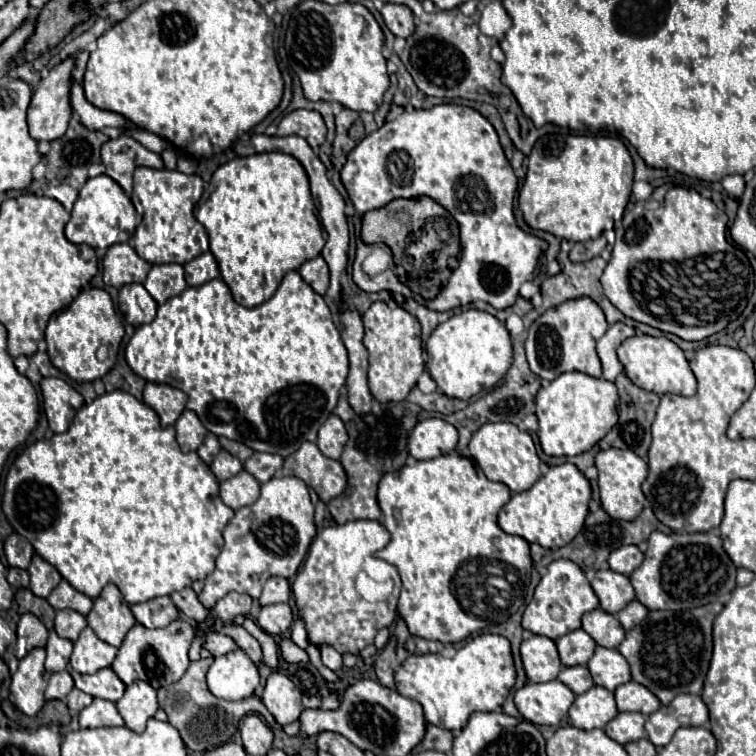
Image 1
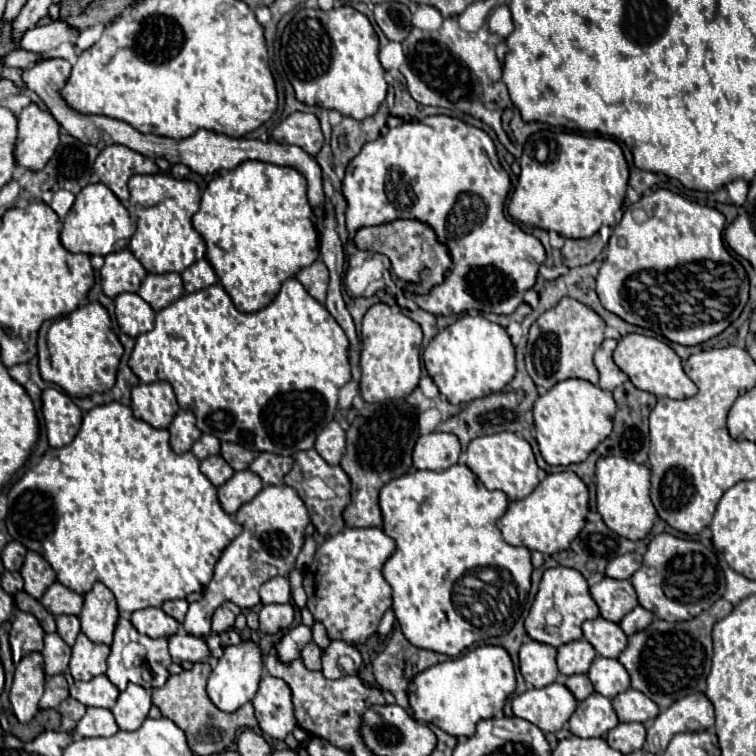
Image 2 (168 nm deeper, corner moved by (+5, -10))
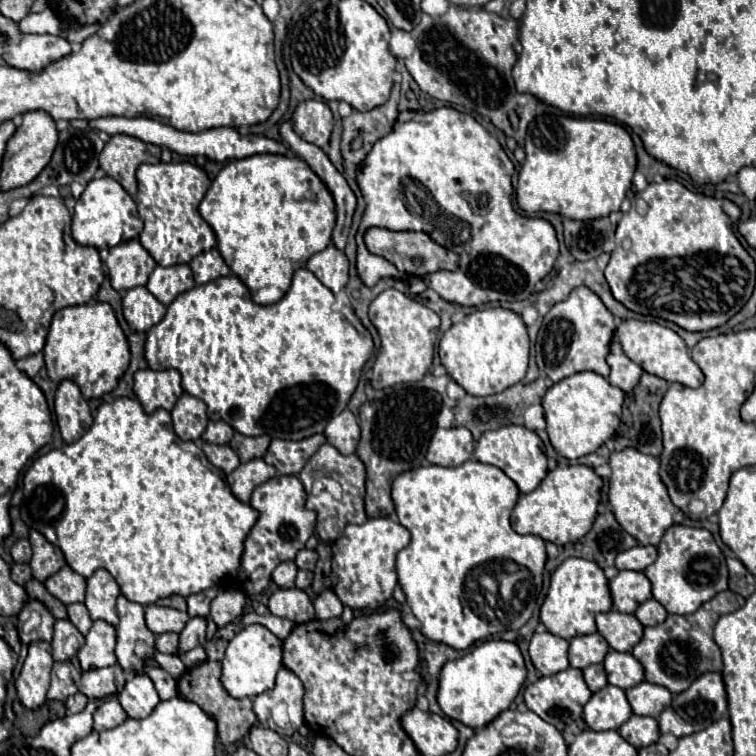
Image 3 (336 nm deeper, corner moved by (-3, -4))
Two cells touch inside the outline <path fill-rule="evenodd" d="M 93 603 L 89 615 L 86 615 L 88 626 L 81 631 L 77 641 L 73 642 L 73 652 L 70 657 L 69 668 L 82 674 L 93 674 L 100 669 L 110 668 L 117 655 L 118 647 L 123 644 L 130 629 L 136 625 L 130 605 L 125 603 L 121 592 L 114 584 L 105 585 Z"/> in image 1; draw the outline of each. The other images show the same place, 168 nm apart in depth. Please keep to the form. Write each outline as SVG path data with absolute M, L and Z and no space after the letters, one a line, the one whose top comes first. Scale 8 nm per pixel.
M111 583L103 587L93 603L89 615L86 615L88 626L105 643L120 647L127 633L136 625L130 605L125 603L118 587Z
M87 626L73 642L69 668L82 674L97 673L100 669L111 667L117 652L118 648L99 639L95 631Z

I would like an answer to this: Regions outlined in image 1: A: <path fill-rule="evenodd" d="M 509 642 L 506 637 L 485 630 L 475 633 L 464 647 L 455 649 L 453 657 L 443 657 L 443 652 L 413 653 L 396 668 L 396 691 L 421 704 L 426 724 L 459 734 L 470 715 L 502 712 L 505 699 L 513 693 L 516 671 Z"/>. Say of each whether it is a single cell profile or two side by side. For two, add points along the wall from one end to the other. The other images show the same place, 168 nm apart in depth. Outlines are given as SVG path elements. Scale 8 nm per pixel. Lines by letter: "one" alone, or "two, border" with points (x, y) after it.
A: one

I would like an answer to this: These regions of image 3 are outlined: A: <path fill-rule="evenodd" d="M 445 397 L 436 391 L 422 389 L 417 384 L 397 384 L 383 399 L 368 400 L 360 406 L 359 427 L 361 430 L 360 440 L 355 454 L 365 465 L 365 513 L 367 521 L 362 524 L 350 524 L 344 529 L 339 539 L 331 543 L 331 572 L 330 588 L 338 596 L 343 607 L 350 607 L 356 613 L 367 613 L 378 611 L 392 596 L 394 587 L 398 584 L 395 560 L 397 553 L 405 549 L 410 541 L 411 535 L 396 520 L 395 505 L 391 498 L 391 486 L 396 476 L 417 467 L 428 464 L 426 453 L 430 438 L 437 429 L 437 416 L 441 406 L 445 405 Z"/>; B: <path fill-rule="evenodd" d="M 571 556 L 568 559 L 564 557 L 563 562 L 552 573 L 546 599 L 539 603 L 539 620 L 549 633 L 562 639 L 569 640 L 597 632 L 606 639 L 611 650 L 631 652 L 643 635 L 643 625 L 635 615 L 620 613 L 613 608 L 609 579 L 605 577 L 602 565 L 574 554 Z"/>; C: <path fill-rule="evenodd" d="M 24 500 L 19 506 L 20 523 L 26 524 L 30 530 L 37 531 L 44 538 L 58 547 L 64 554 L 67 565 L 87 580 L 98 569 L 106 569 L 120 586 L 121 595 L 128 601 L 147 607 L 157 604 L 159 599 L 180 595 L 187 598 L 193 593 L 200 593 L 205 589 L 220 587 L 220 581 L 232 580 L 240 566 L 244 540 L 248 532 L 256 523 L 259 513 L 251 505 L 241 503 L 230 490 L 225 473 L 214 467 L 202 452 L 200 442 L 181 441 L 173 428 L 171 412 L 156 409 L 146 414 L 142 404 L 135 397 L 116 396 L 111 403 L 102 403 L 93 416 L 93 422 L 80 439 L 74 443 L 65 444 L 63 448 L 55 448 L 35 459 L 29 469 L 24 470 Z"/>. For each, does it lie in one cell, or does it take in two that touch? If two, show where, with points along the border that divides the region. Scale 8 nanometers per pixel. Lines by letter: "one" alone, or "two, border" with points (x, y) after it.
A: two, border (367, 518), (387, 516), (395, 519)
B: two, border (613, 608), (599, 612), (594, 617), (597, 631)
C: one

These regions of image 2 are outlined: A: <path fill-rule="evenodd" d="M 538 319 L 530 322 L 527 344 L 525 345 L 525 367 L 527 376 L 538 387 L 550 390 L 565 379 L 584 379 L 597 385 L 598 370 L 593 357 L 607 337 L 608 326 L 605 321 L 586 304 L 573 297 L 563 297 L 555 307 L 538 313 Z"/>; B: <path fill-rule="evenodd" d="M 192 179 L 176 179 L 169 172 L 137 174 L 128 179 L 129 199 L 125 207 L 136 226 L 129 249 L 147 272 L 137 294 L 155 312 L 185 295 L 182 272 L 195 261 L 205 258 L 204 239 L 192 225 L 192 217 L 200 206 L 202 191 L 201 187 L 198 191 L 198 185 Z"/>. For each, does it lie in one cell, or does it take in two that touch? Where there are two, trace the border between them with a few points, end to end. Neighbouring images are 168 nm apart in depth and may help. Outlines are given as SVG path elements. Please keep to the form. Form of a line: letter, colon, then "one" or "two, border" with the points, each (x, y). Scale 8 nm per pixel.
A: one
B: two, border (147, 273), (169, 271), (181, 273)

